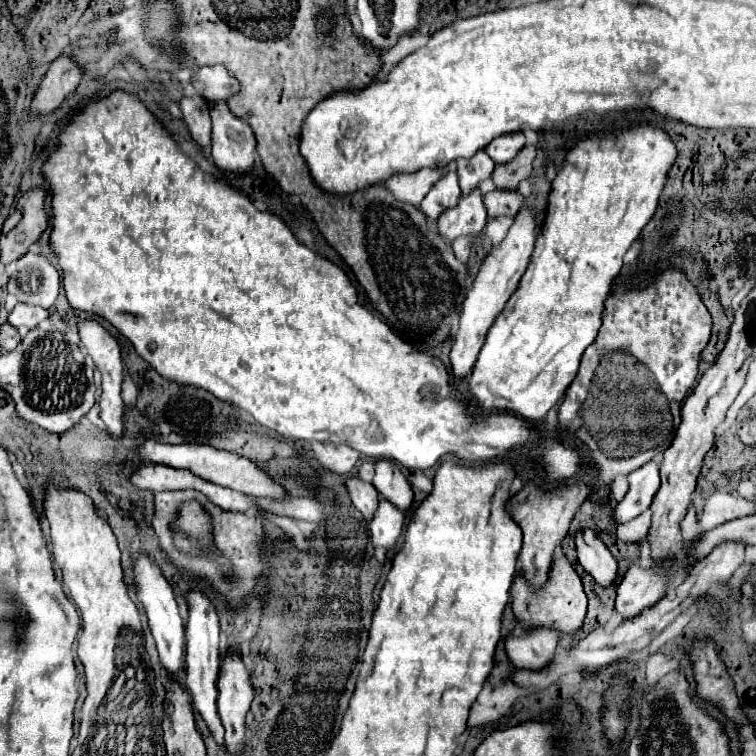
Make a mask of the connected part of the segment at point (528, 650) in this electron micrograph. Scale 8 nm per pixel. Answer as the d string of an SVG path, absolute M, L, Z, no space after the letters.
M533 629L533 633L511 633L505 639L505 651L515 667L541 669L545 667L557 649L557 631Z

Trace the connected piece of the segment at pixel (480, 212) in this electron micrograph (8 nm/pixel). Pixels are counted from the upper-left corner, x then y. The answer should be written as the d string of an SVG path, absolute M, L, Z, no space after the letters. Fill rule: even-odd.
M473 189L469 195L461 195L461 201L441 213L437 225L439 235L447 241L453 241L459 235L477 235L487 223L487 209L483 205L483 195L479 189Z

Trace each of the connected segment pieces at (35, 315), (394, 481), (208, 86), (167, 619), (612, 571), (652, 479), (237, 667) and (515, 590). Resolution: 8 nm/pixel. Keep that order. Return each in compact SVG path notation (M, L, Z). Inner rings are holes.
M19 303L11 313L9 313L9 323L17 329L25 327L25 329L33 329L37 327L43 319L49 317L49 311L41 311L39 307L35 305L25 305L25 303Z
M379 459L375 463L375 477L373 485L377 487L379 495L395 503L399 509L407 509L413 501L413 489L405 479L401 467L395 461Z
M205 65L195 69L195 73L191 75L191 85L207 101L227 99L239 89L239 83L221 65Z
M145 553L139 555L133 561L133 581L135 581L135 591L137 591L137 599L141 601L147 621L149 621L149 629L153 633L153 639L157 643L157 651L159 651L159 659L163 669L177 677L179 669L183 667L183 651L185 651L185 635L183 635L183 619L179 615L179 607L173 599L173 591L171 585L167 583L167 579L161 575L161 571L157 569L157 565L153 565L151 557L147 557Z
M581 527L575 533L575 549L577 559L583 565L583 569L599 583L609 585L617 577L617 561L605 547L605 543L599 539L599 535L591 527Z
M653 461L633 471L629 477L629 491L613 511L613 523L623 525L649 509L653 495L659 489L659 469Z
M227 647L223 653L221 653L221 671L219 671L219 679L217 679L217 691L219 691L219 697L217 697L217 711L219 711L219 717L223 721L223 727L225 727L225 745L231 753L239 753L241 751L241 745L243 745L243 739L245 739L245 713L249 711L249 705L255 697L255 689L253 689L253 683L251 683L251 675L241 659L241 655L233 649L233 647Z
M561 553L561 555L553 555L549 581L545 585L541 585L541 589L533 589L533 585L529 585L525 581L525 577L521 577L521 571L515 573L513 585L511 585L511 607L523 629L555 625L557 629L561 629L565 633L573 633L583 625L583 617L585 617L585 609L587 609L587 595L583 591L581 577L575 573L573 565L567 561L567 557Z

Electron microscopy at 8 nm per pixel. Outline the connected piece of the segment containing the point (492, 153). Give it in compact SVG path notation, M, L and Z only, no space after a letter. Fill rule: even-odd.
M509 133L509 137L497 137L497 141L493 141L493 145L487 145L485 151L495 163L507 163L519 153L523 145L525 145L523 133Z

